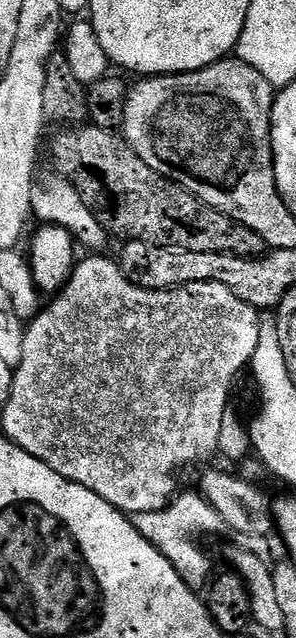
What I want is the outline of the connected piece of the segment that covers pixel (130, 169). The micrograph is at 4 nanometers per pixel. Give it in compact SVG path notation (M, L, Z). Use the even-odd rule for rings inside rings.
M90 123L78 127L63 127L51 145L51 161L60 178L72 185L81 195L85 207L99 221L99 226L112 238L120 237L120 242L140 241L158 249L184 249L194 253L232 253L238 257L262 257L268 252L265 239L257 235L257 231L249 231L241 223L229 219L221 211L204 205L197 195L193 195L185 187L165 179L155 173L127 146L118 132L110 129L99 129Z

